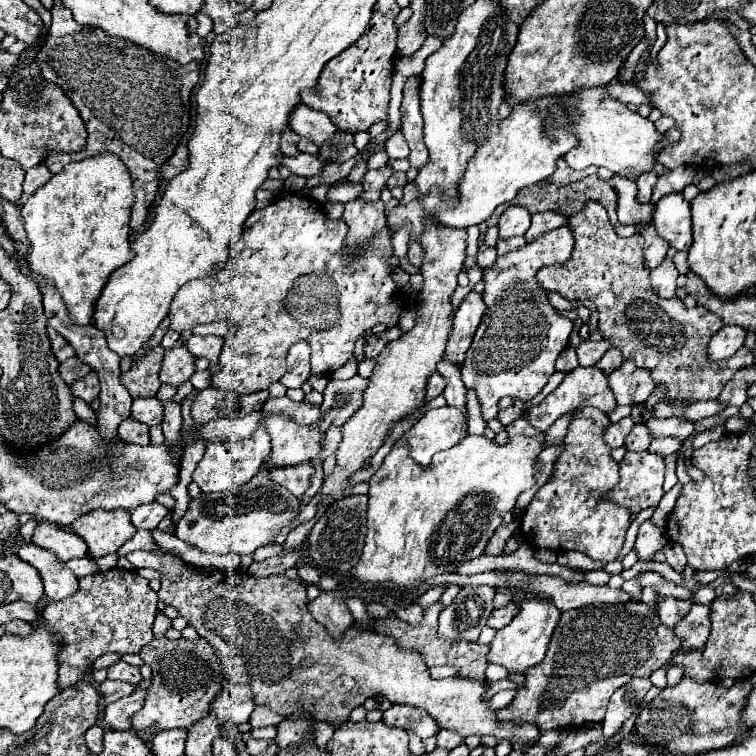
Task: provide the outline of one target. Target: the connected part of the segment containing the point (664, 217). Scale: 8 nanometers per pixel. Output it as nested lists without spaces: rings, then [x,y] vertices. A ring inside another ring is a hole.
[[[669,193],[655,205],[653,225],[671,247],[677,251],[689,251],[693,243],[691,203],[683,199],[683,193]]]

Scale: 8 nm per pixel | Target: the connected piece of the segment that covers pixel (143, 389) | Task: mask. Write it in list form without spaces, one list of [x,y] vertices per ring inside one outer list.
[[[161,345],[149,349],[143,357],[137,357],[129,373],[121,375],[121,381],[131,397],[155,397],[161,387],[159,371],[163,363],[163,353],[165,349]]]

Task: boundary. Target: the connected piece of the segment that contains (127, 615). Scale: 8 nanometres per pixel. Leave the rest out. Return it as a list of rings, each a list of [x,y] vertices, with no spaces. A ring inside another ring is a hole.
[[[111,569],[111,571],[99,571],[95,575],[87,575],[87,577],[79,577],[79,583],[81,583],[81,589],[55,603],[55,601],[49,601],[45,611],[43,611],[43,617],[51,629],[51,633],[63,637],[63,647],[61,647],[61,653],[59,653],[59,687],[65,689],[73,683],[77,683],[79,679],[85,677],[89,665],[105,655],[105,653],[139,653],[151,639],[153,639],[153,619],[155,619],[155,613],[157,613],[157,593],[149,587],[149,581],[143,579],[141,575],[137,575],[135,571],[123,571],[123,569]]]

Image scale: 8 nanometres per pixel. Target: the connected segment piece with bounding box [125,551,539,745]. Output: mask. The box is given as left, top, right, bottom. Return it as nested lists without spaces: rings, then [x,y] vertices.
[[[133,551],[125,555],[127,561],[131,561],[131,565],[135,565],[136,569],[149,568],[159,571],[163,577],[161,577],[161,589],[159,589],[159,599],[165,601],[167,605],[173,605],[179,609],[179,613],[189,621],[189,625],[193,625],[197,629],[197,633],[201,637],[207,639],[207,643],[215,649],[215,655],[221,659],[221,665],[223,665],[223,673],[225,677],[231,681],[231,683],[239,683],[239,685],[251,685],[253,687],[253,693],[255,693],[255,705],[265,705],[265,707],[271,707],[275,713],[279,715],[289,715],[301,707],[305,709],[311,709],[313,715],[319,719],[319,721],[325,721],[325,723],[331,723],[335,727],[339,727],[343,721],[349,719],[349,713],[363,705],[365,699],[373,697],[373,695],[385,695],[391,703],[405,703],[405,705],[415,705],[415,707],[421,707],[425,709],[441,729],[449,729],[449,731],[455,731],[459,733],[461,737],[469,737],[469,735],[493,735],[495,739],[507,739],[507,741],[517,741],[517,743],[523,743],[523,745],[535,745],[539,741],[539,727],[533,725],[533,723],[513,723],[513,721],[499,721],[495,711],[489,707],[489,699],[485,697],[485,693],[489,691],[489,683],[477,683],[473,679],[463,679],[463,677],[447,677],[447,679],[433,679],[429,675],[429,669],[423,661],[423,657],[417,653],[417,651],[409,651],[409,649],[399,649],[395,639],[393,637],[385,637],[385,635],[377,635],[375,631],[357,631],[355,627],[351,627],[343,639],[333,639],[329,637],[329,633],[325,633],[325,627],[321,627],[321,623],[317,623],[311,615],[309,615],[309,609],[307,609],[307,595],[305,595],[305,583],[301,579],[287,579],[285,575],[271,575],[271,577],[263,577],[263,579],[255,579],[253,575],[247,575],[243,569],[235,569],[235,571],[217,571],[217,569],[193,569],[193,567],[185,567],[183,561],[179,557],[173,557],[173,555],[155,555],[155,553],[147,551]]]

